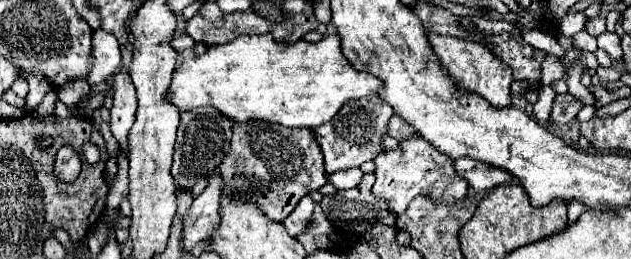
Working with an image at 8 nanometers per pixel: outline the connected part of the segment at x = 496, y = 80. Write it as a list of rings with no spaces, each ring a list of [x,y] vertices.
[[[428,34],[428,40],[430,40],[442,68],[448,72],[448,76],[454,80],[454,84],[460,90],[468,90],[468,92],[482,96],[486,102],[490,102],[492,108],[512,106],[512,98],[510,98],[512,72],[506,66],[506,62],[502,62],[490,50],[486,50],[484,46],[480,46],[476,42],[468,42],[468,40],[460,40],[460,38],[452,38],[452,36],[440,36],[440,34]]]

